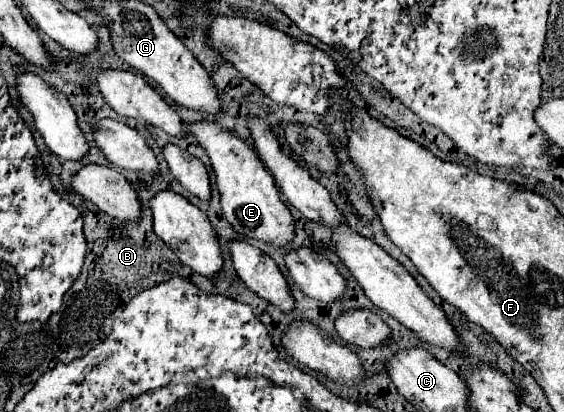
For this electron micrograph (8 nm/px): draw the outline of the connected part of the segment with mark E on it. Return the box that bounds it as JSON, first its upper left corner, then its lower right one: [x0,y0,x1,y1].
[189,121,293,245]

